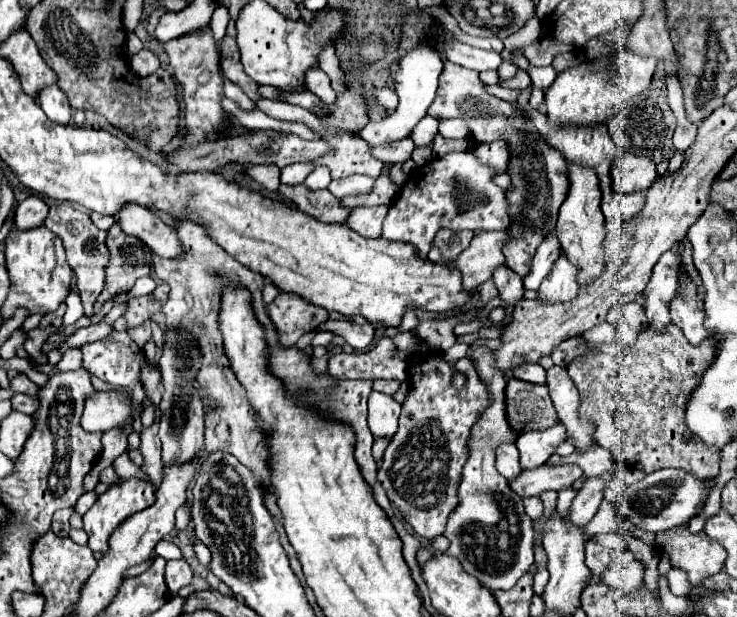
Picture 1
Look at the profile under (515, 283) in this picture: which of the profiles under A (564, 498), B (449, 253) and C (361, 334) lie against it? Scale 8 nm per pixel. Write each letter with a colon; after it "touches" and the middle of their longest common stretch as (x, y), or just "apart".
A: apart
B: apart
C: apart

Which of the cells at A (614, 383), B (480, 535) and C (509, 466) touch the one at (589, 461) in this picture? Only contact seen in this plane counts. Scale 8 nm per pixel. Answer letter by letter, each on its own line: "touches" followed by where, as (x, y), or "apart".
A: touches (607, 448)
B: apart
C: apart

